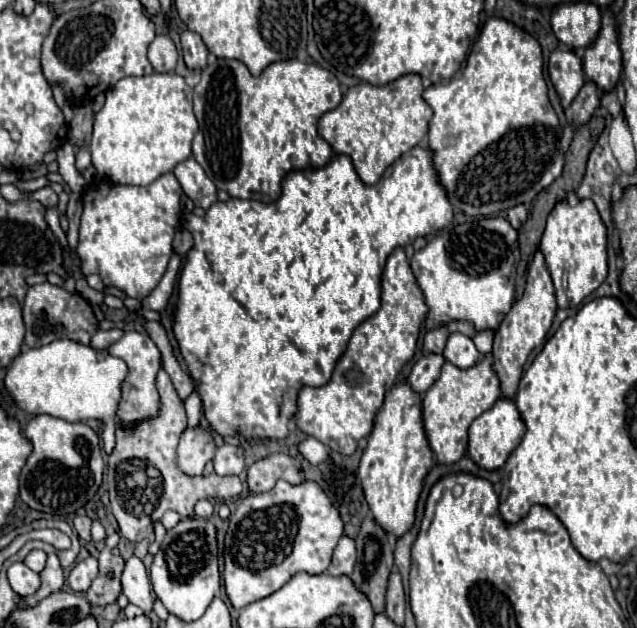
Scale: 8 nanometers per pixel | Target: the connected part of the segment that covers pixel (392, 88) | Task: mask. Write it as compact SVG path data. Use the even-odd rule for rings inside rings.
M418 74L400 76L384 86L360 82L344 94L342 102L334 110L320 118L318 132L336 154L346 154L352 158L364 184L376 184L392 162L412 150L428 134L432 108L424 102L422 90L424 88Z

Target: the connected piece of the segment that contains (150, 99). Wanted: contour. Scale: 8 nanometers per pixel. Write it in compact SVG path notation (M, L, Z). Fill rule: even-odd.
M154 72L154 74L148 74L148 76L126 76L122 80L116 82L116 86L112 86L108 92L106 92L106 102L102 106L102 110L96 114L94 118L94 132L92 132L92 142L90 142L90 152L92 152L92 164L96 168L96 172L104 178L104 180L112 180L114 184L134 184L134 186L148 186L152 184L158 176L162 176L164 172L172 172L176 164L180 164L180 160L186 160L192 150L192 138L198 130L198 122L194 118L194 112L192 112L192 88L184 82L182 76L178 74L160 74L160 72Z

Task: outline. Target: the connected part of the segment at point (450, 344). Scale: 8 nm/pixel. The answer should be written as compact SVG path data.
M454 332L448 336L446 348L444 348L444 358L452 364L456 364L458 368L470 368L472 364L476 364L480 360L480 352L476 350L474 342L470 336L464 336L460 332Z

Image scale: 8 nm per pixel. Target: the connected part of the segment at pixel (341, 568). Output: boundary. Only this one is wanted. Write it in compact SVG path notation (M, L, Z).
M342 534L342 538L338 540L338 546L332 554L332 562L328 566L328 572L332 572L334 576L352 574L354 564L356 564L356 544L350 536Z

